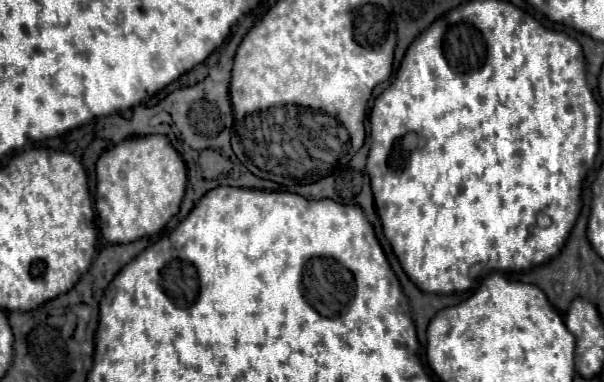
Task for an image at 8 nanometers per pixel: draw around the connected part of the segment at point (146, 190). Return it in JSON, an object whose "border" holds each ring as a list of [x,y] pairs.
{"border":[[[164,135],[134,137],[102,153],[96,163],[96,211],[108,243],[132,243],[160,233],[180,209],[186,191],[186,167]]]}

